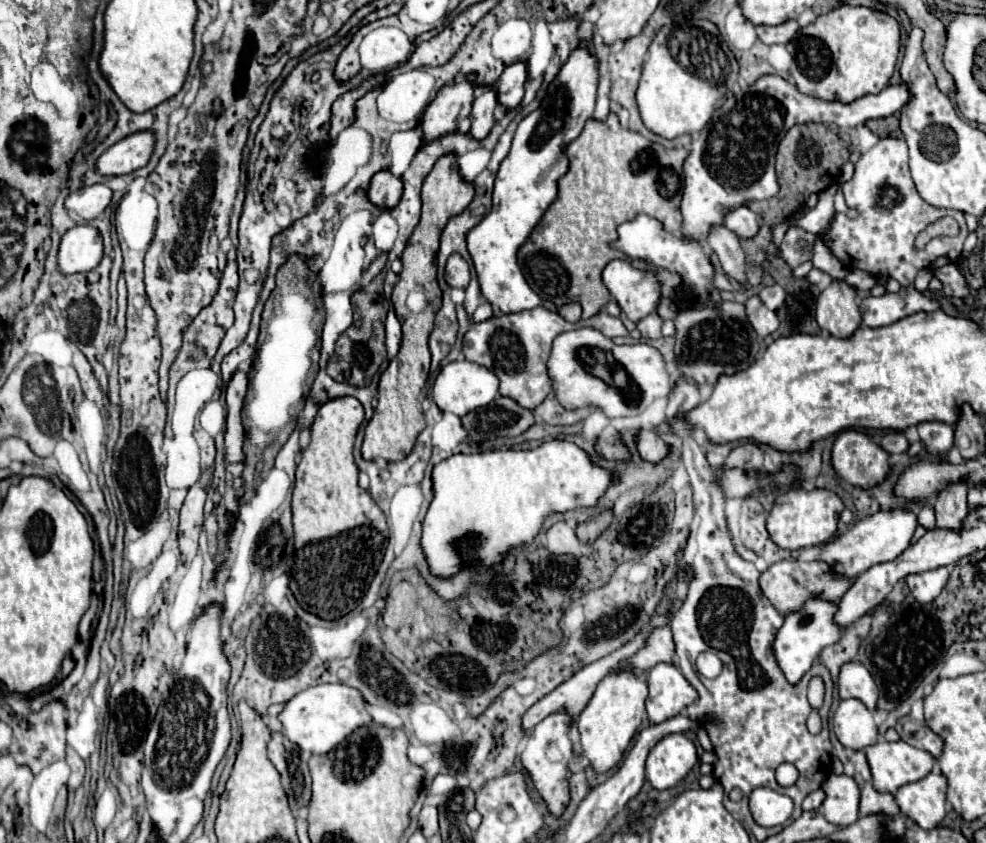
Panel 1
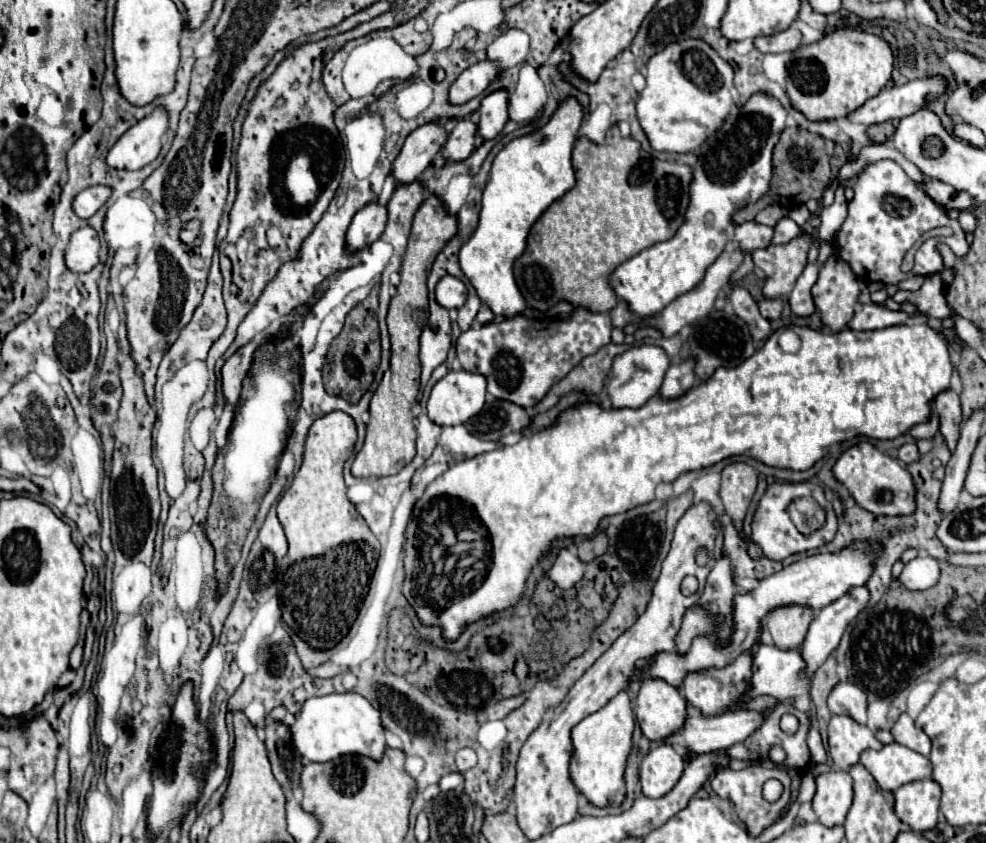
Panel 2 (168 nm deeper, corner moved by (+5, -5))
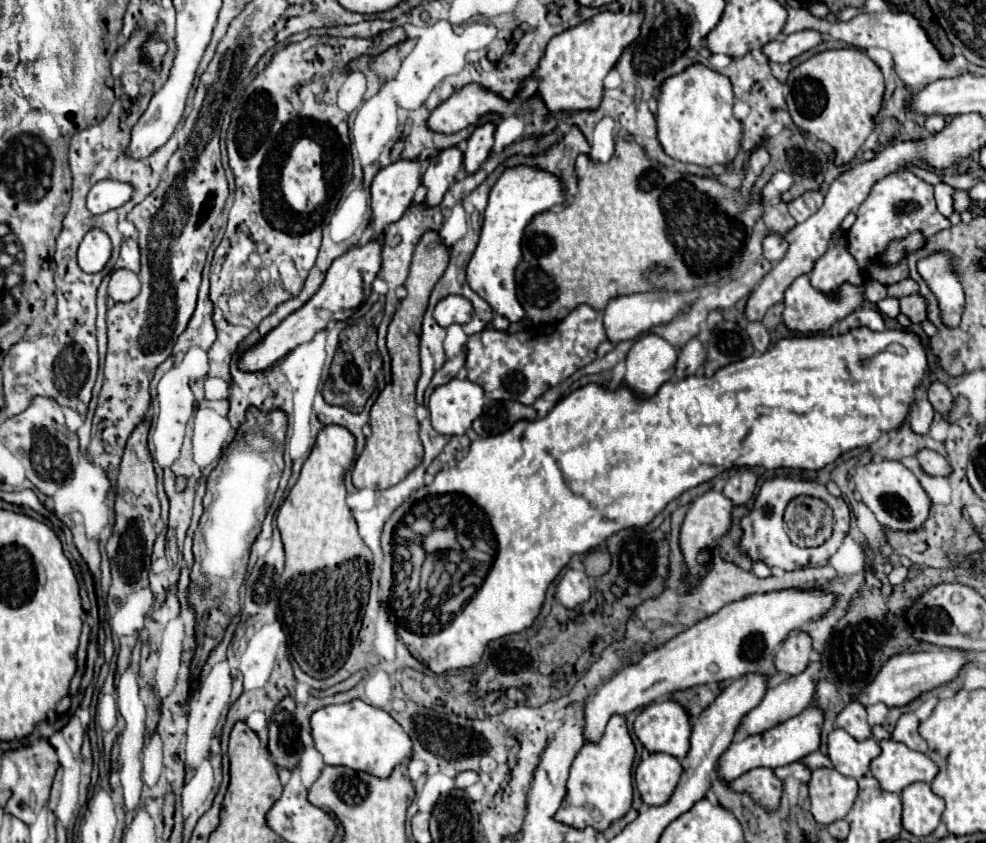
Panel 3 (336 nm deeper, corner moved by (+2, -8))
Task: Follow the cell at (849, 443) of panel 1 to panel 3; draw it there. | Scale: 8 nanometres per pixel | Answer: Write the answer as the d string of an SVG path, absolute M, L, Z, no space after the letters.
M882 460L878 464L870 462L858 468L852 478L856 482L856 490L862 502L874 512L876 520L884 528L912 532L912 530L918 530L928 520L932 500L920 486L918 478L902 462L896 462L896 460Z

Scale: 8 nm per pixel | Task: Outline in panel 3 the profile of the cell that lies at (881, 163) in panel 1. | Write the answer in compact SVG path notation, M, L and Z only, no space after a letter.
M900 170L900 172L888 174L886 178L876 182L870 196L858 208L856 222L852 224L852 228L846 234L848 252L858 260L858 266L862 268L862 272L868 278L876 278L882 284L896 284L902 278L908 278L906 260L902 260L900 264L896 264L892 268L884 268L880 264L878 266L870 264L870 260L874 256L878 256L886 248L886 244L896 238L904 238L916 230L920 230L924 236L932 236L944 228L950 228L950 222L948 222L948 218L940 216L940 212L936 210L932 186L928 182L920 180L918 176L914 176L912 172Z

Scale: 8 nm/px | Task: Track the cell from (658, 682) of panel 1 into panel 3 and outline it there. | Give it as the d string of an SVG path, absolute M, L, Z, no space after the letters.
M674 700L652 702L634 720L634 734L650 754L664 752L682 760L690 748L690 732L690 718Z

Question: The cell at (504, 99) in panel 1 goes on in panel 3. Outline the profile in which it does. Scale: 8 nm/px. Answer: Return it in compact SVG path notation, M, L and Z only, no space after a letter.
M484 124L474 130L474 134L468 138L468 148L464 152L464 170L466 174L472 174L480 170L484 160L488 158L488 152L494 144L494 124Z

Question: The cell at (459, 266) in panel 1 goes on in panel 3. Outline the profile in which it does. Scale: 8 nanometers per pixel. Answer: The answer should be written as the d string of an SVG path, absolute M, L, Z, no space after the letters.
M446 296L436 304L434 320L448 328L450 324L466 324L472 318L472 304L464 296Z

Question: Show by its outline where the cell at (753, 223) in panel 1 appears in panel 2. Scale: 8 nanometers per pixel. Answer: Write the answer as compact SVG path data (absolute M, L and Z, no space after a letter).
M745 221L741 225L735 225L733 241L737 243L737 249L743 253L751 253L759 247L767 247L773 239L773 227L755 223L755 221Z

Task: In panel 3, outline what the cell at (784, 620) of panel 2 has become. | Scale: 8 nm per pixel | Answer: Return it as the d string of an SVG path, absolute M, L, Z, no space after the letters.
M792 632L778 648L776 652L776 670L786 672L788 676L796 676L804 672L810 664L810 654L812 654L812 640L804 632Z

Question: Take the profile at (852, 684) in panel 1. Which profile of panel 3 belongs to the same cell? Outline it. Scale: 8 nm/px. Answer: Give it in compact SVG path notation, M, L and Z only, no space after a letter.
M860 702L846 704L846 708L836 718L836 726L846 730L854 740L868 740L872 736L866 722L866 708Z

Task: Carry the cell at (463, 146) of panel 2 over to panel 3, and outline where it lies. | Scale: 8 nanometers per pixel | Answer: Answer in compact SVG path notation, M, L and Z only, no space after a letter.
M458 148L442 150L438 156L430 158L430 164L422 176L422 184L426 186L424 204L428 204L428 208L440 204L444 192L450 188L460 168L462 168L462 154L458 152Z

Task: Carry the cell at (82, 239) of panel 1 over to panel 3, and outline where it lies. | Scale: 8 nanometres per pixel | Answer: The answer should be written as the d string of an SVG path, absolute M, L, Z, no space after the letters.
M92 228L78 248L78 266L84 272L100 272L112 254L112 242L100 228Z

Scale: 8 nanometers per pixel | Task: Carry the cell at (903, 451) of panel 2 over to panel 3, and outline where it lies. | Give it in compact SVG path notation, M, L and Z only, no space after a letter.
M922 450L922 452L918 452L916 458L918 458L922 470L932 474L932 476L948 476L948 474L952 474L952 466L948 464L948 460L942 454L934 452L934 450Z

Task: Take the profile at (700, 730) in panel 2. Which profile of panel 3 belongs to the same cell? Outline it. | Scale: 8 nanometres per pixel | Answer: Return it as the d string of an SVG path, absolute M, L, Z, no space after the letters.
M812 662L806 672L790 676L778 686L770 686L762 702L744 716L742 728L748 734L760 734L792 716L798 716L810 702L814 694L814 682L810 676L820 670L820 662Z

